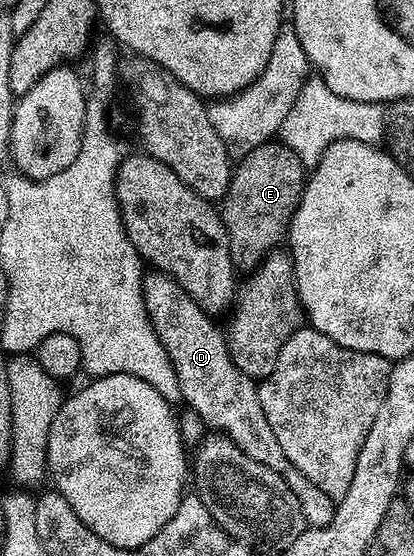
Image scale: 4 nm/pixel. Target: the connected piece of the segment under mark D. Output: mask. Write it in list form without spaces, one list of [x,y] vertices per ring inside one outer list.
[[[150,271],[143,276],[142,294],[146,310],[150,316],[152,327],[164,343],[164,351],[168,351],[168,359],[176,371],[176,379],[180,383],[182,401],[194,408],[194,413],[211,430],[228,437],[244,455],[256,459],[256,463],[264,463],[272,471],[281,473],[282,478],[292,487],[292,495],[300,503],[300,511],[304,515],[307,526],[319,529],[334,518],[335,502],[312,479],[308,479],[284,455],[280,443],[268,427],[268,419],[264,419],[264,407],[260,407],[260,395],[255,378],[244,375],[240,367],[230,358],[230,346],[227,338],[214,326],[215,318],[204,312],[194,300],[172,279],[168,273]]]

